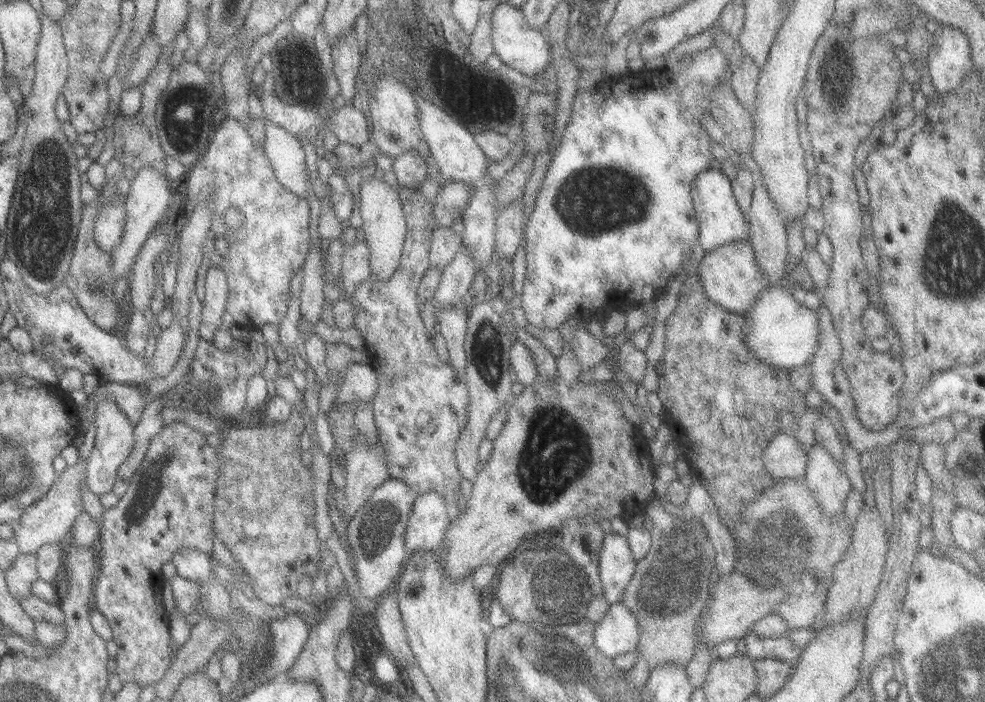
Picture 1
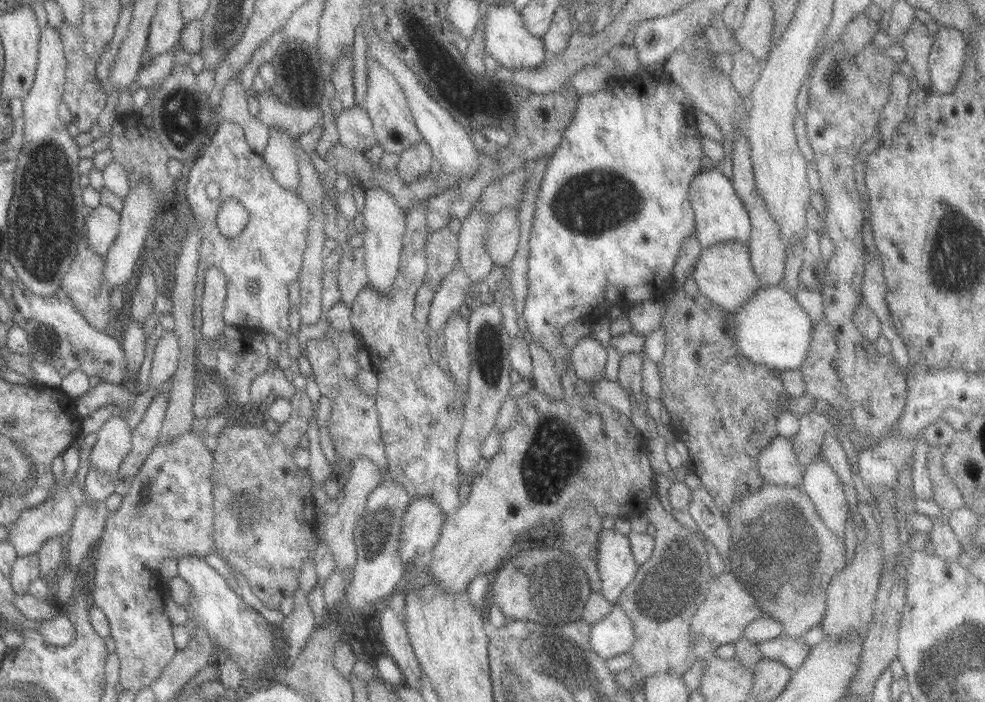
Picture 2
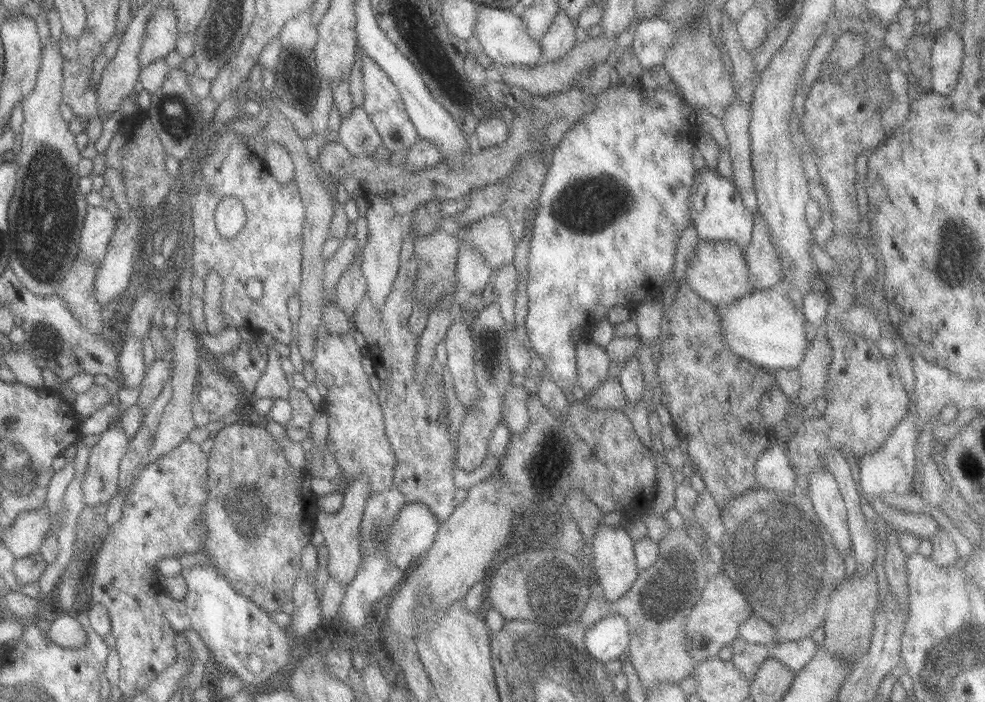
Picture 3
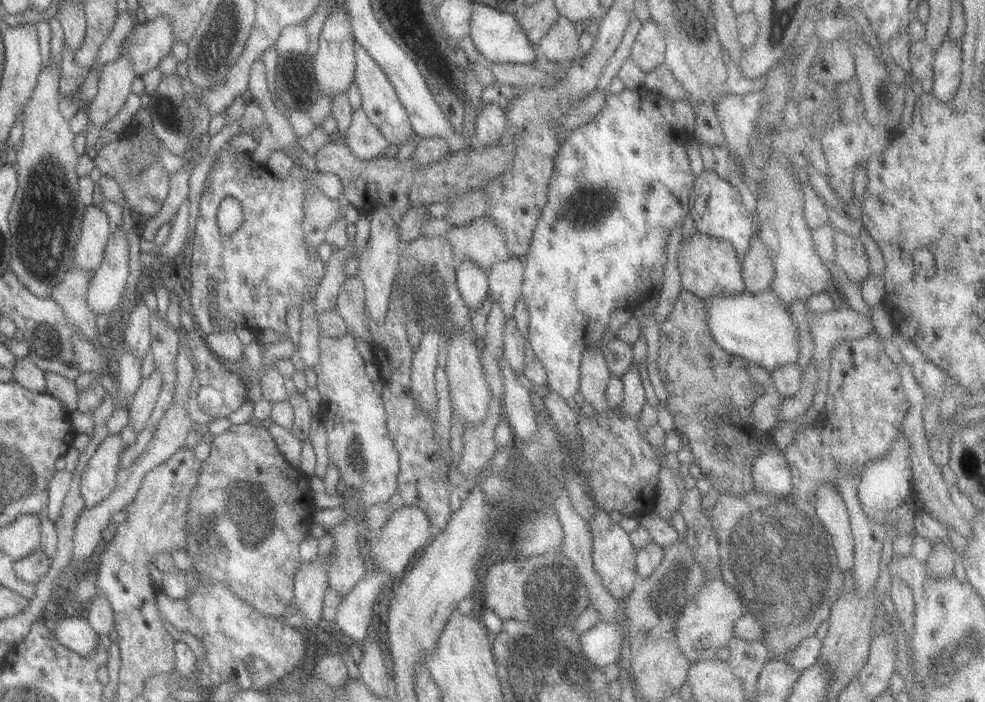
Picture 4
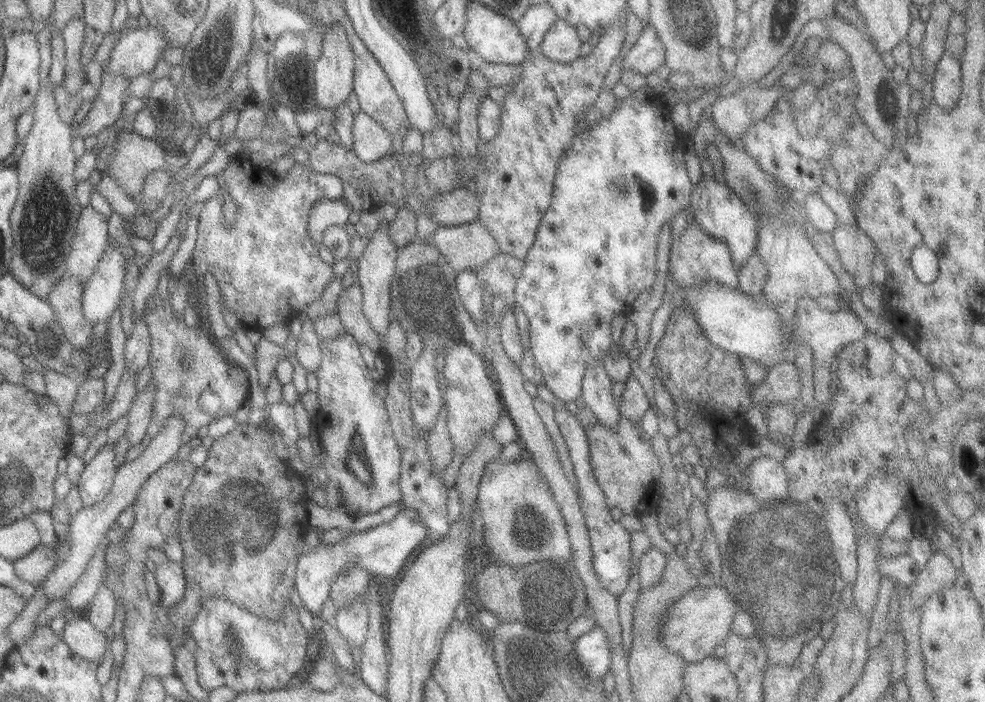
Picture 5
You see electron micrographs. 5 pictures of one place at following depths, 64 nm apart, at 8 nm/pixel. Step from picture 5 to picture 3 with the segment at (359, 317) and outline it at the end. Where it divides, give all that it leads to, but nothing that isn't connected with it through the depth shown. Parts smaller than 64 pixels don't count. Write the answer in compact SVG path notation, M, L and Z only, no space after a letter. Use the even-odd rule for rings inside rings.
M353 258L341 273L334 290L334 305L346 316L352 329L355 328L352 316L366 294L365 279L358 267L359 263L359 260Z

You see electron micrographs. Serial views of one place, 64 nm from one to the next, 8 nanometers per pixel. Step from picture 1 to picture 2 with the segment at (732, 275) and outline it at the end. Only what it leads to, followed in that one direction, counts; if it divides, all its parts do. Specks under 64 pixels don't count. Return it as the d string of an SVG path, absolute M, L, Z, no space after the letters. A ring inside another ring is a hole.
M725 241L700 249L699 257L693 264L693 270L689 276L701 296L729 313L739 308L759 289L757 277L753 274L750 265L745 242Z

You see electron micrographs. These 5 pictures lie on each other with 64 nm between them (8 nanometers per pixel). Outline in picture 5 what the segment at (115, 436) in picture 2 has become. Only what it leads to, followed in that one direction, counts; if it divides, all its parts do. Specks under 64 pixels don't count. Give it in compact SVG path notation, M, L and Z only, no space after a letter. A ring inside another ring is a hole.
M104 444L91 460L84 464L83 472L76 484L83 507L91 506L109 492L117 468L114 447L115 444Z

